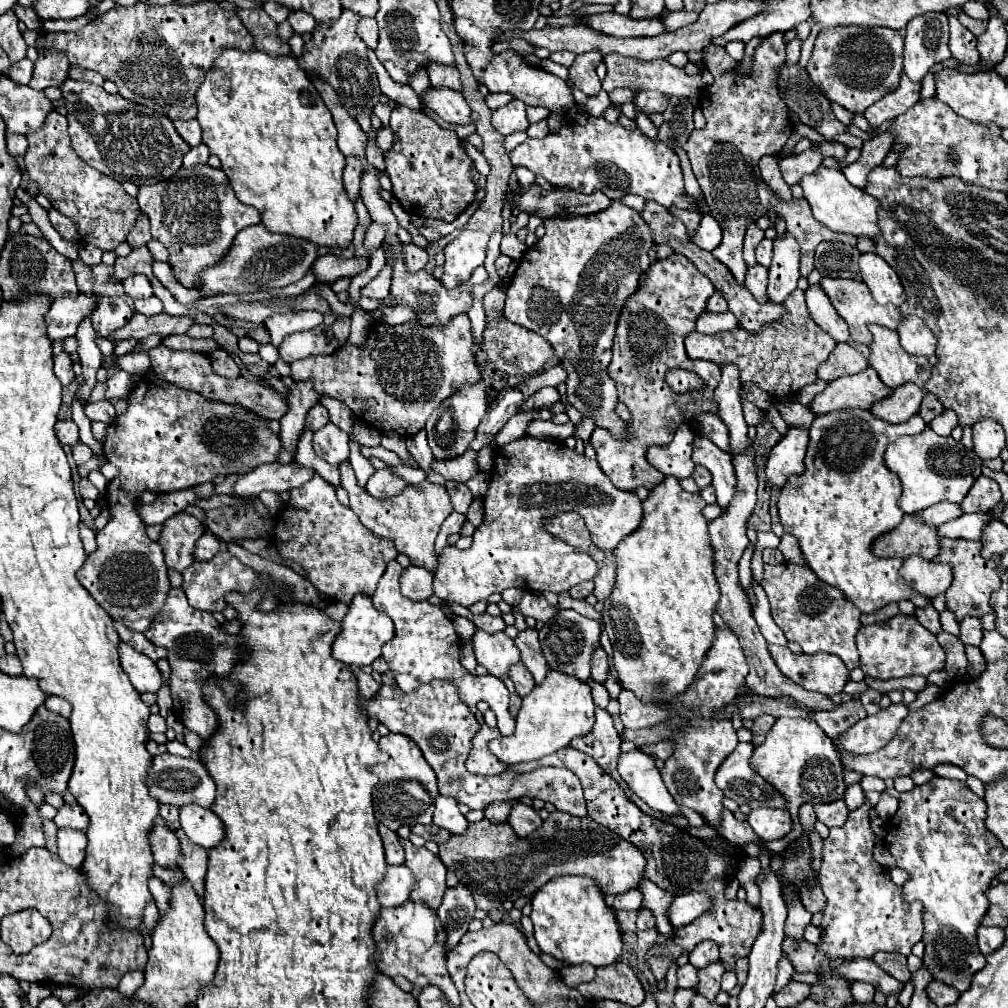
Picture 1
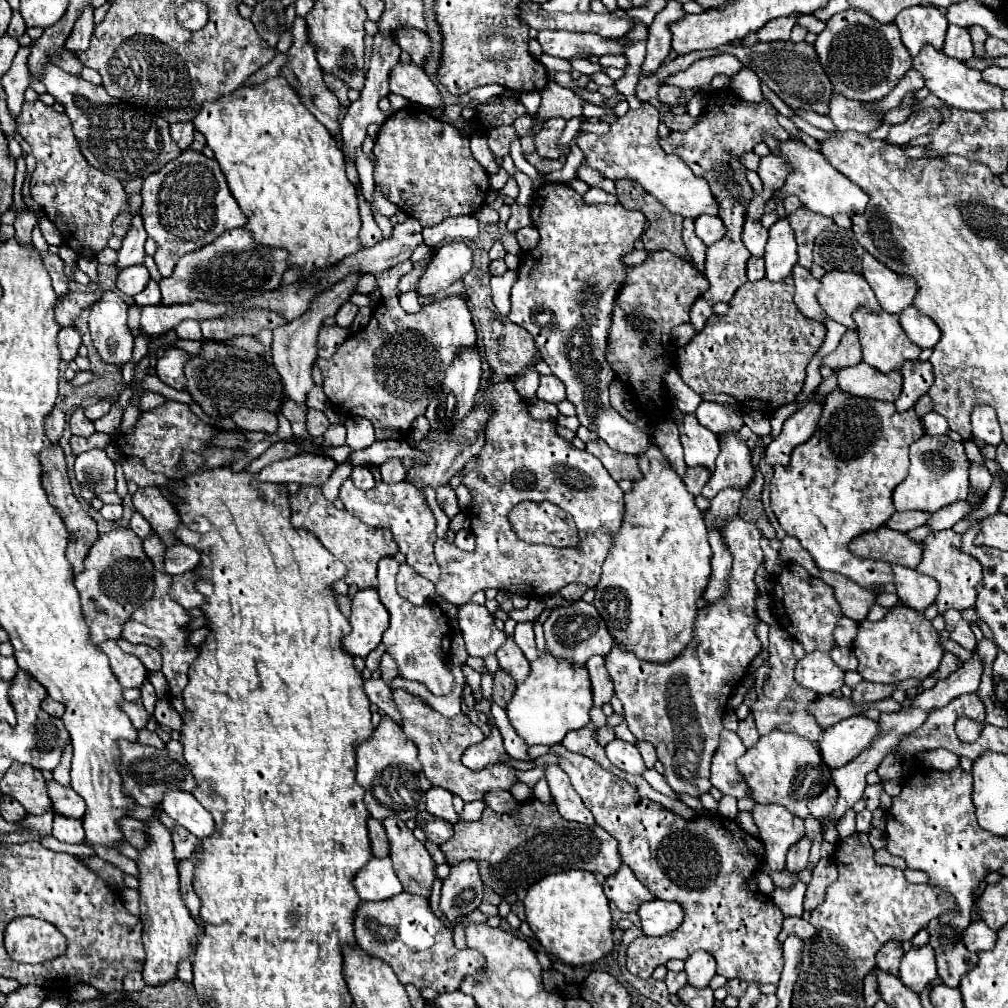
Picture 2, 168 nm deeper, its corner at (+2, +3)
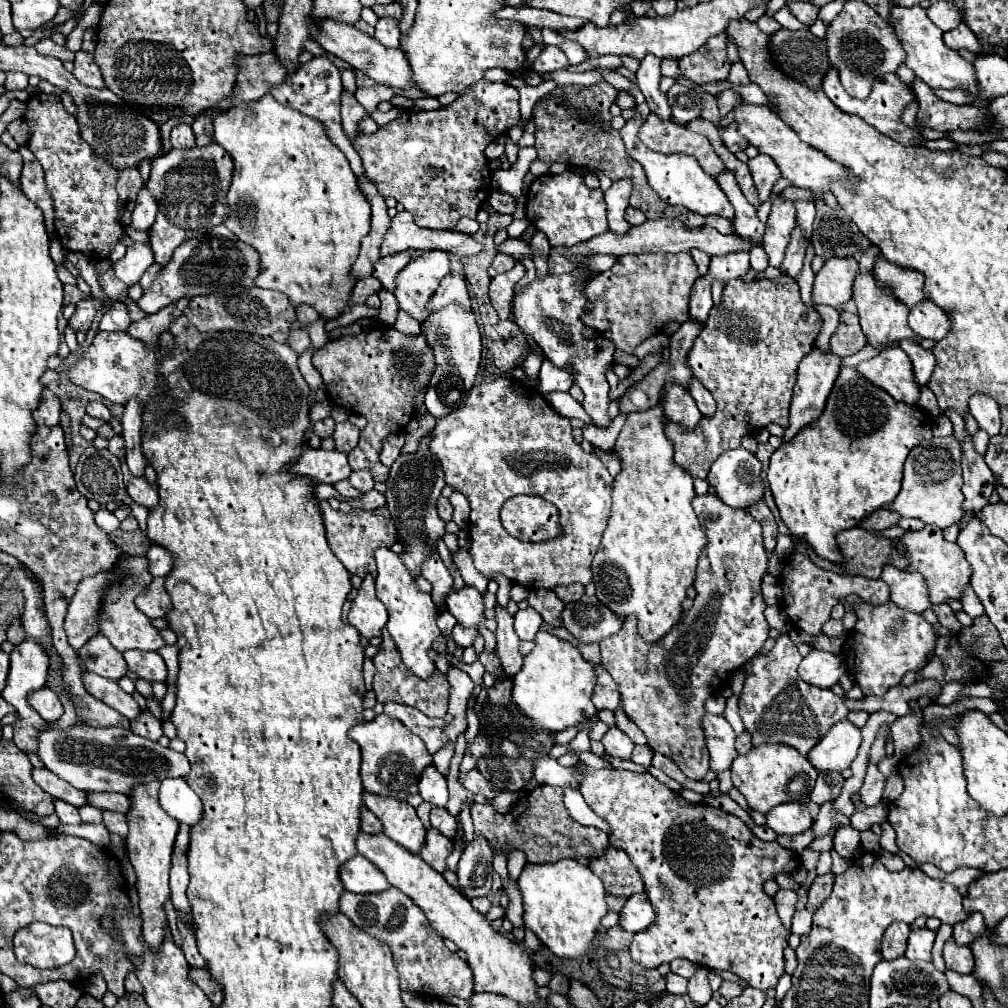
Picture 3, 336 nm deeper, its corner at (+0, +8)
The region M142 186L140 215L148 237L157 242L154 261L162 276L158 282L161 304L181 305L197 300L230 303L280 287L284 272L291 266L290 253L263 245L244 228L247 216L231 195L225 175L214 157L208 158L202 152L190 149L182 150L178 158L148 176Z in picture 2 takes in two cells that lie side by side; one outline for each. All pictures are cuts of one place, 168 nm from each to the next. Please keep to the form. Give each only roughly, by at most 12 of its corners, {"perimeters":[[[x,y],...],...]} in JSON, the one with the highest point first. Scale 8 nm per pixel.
{"perimeters":[[[182,150],[143,181],[162,278],[247,216],[215,158]],[[244,227],[187,253],[161,304],[240,301],[280,287],[290,253]]]}

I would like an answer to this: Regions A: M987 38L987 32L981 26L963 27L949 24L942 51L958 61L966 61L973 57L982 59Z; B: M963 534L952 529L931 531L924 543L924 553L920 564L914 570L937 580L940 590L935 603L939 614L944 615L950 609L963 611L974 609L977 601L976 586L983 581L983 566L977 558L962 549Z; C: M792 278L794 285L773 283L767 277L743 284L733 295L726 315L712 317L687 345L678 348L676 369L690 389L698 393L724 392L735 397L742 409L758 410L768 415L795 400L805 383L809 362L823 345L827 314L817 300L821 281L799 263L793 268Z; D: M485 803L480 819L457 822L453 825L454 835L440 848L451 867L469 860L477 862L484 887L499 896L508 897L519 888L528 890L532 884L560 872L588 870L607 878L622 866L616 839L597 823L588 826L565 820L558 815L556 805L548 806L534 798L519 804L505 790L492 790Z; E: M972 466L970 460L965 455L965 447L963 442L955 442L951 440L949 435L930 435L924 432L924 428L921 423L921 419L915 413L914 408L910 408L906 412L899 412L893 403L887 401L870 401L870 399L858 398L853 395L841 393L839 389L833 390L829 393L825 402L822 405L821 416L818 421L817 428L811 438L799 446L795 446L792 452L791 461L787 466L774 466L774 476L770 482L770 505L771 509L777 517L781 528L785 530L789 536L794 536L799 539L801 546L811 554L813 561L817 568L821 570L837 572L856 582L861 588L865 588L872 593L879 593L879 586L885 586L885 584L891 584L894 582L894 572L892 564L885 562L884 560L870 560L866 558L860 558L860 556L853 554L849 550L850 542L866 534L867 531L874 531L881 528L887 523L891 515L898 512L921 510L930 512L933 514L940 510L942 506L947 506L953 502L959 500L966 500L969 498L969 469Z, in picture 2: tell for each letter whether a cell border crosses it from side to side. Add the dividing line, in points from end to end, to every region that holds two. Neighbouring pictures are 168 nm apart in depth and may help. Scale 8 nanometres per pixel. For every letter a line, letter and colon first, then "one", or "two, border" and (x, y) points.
A: two, border (968, 27), (967, 30), (973, 46), (974, 56)
B: one
C: two, border (794, 285), (793, 301), (796, 307), (807, 317), (823, 323)
D: two, border (519, 804), (514, 812), (508, 813), (497, 812), (488, 805), (486, 806)
E: two, border (925, 434), (909, 445), (909, 462), (905, 476), (892, 490), (891, 499), (896, 510)

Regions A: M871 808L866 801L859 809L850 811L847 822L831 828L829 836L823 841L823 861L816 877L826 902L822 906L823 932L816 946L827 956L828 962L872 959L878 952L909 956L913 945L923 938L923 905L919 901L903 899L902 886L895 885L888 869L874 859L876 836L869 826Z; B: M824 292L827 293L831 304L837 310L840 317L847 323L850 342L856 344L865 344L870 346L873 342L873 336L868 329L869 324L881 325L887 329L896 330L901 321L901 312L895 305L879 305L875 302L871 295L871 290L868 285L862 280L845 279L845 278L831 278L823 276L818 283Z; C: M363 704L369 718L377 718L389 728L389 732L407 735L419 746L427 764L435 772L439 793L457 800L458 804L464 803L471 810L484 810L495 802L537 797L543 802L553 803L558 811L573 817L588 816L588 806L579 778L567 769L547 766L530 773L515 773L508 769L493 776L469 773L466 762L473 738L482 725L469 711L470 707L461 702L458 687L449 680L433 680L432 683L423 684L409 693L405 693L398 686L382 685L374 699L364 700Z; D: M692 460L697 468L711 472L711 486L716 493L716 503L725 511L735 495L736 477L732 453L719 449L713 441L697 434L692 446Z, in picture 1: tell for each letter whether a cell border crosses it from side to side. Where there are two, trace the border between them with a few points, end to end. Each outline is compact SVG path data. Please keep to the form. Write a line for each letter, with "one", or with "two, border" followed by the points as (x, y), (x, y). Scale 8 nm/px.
A: one
B: one
C: one
D: one

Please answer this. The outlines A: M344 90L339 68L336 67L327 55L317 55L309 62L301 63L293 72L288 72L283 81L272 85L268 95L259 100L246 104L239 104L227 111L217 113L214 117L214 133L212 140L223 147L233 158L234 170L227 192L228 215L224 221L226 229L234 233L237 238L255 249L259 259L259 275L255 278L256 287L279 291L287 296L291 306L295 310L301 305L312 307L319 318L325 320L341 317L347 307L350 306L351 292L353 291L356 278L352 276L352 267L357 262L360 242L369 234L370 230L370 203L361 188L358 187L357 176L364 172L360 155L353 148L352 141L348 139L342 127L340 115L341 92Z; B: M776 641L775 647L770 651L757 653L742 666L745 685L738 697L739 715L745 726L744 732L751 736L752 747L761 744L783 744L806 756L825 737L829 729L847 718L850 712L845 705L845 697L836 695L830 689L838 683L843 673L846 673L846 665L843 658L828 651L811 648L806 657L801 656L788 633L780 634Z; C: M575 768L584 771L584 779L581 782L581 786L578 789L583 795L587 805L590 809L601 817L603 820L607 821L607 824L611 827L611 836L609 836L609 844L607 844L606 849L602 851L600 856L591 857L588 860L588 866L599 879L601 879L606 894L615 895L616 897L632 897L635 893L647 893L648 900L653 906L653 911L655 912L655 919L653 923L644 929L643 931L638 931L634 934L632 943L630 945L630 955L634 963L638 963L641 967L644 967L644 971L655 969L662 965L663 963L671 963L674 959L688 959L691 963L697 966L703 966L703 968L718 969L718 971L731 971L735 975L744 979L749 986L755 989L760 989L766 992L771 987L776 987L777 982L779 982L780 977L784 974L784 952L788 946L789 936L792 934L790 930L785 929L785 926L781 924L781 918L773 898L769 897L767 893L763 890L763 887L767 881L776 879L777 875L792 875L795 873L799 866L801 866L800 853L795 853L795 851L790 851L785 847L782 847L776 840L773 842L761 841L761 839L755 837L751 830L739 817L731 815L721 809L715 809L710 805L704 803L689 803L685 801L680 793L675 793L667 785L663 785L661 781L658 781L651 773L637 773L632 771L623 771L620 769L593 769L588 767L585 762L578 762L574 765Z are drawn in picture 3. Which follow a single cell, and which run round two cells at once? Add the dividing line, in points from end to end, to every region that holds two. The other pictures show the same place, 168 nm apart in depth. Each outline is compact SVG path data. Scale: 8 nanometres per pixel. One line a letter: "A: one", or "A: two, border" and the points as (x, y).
A: two, border (268, 94), (282, 104), (312, 116), (319, 122), (326, 137), (341, 151), (356, 176)
B: two, border (803, 657), (798, 664), (797, 674), (809, 684), (820, 688), (829, 688)
C: two, border (609, 844), (622, 848), (626, 852), (642, 879), (644, 891)

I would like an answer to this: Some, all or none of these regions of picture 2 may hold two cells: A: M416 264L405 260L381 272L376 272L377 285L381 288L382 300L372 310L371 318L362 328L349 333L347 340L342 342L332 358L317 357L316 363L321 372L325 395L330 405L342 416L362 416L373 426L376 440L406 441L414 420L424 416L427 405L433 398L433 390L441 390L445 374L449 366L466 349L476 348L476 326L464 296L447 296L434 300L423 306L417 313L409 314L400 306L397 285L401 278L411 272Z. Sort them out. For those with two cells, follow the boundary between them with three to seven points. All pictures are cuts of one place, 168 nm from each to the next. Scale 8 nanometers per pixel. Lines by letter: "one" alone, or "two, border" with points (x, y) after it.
A: one

